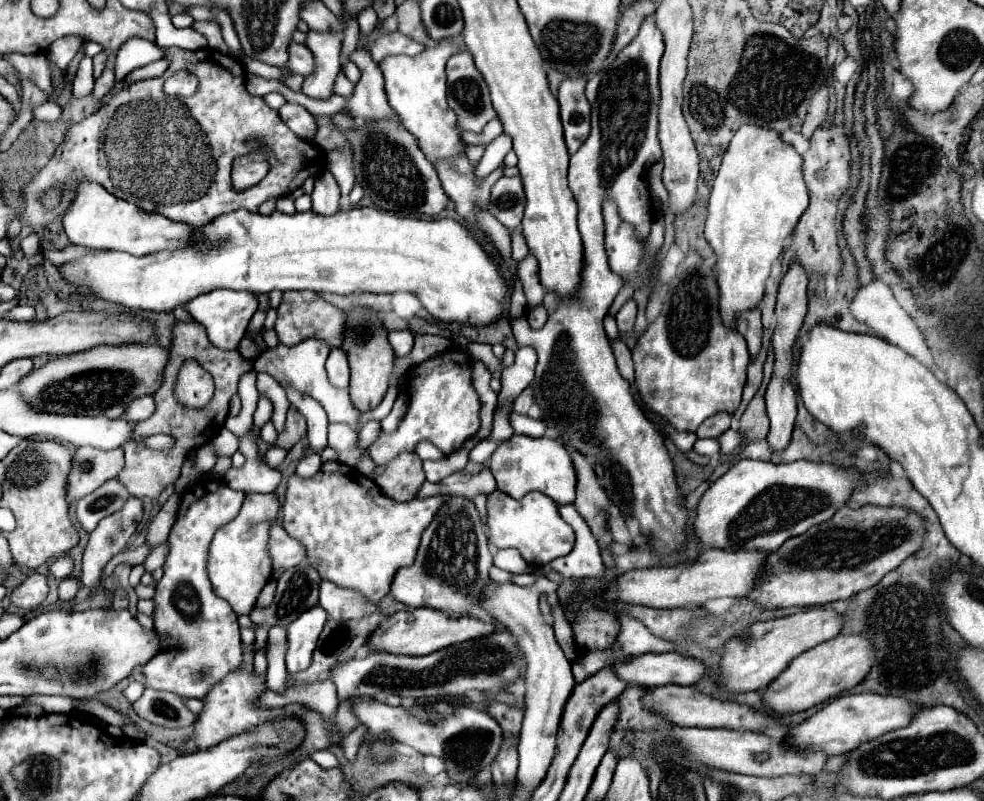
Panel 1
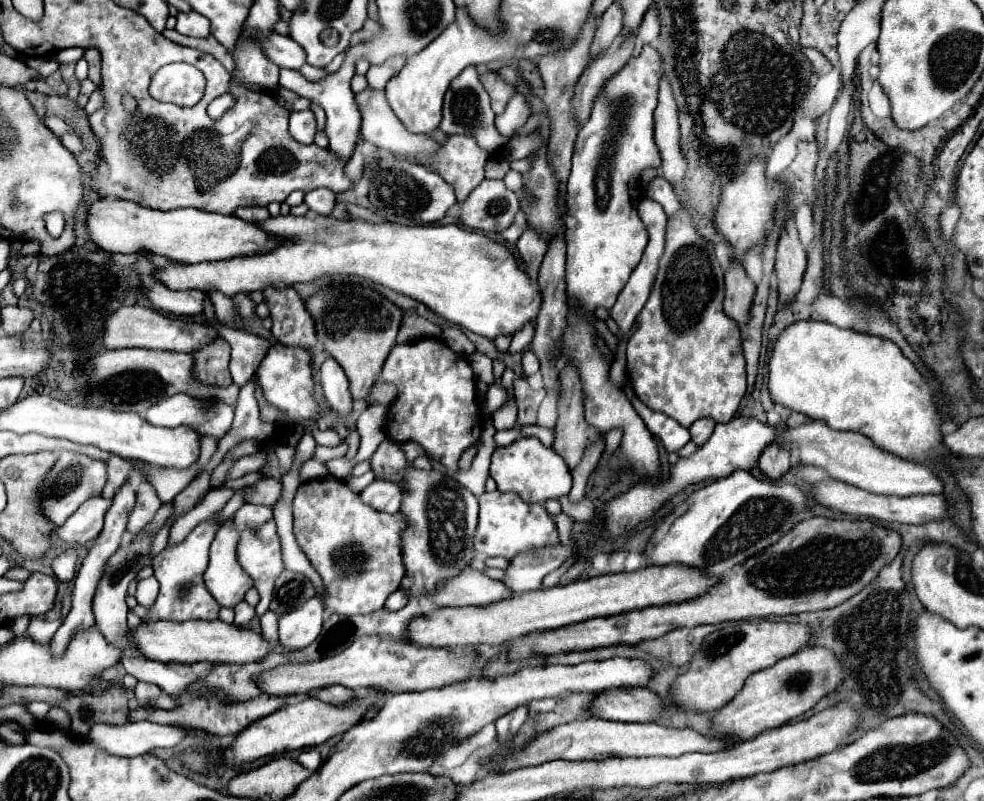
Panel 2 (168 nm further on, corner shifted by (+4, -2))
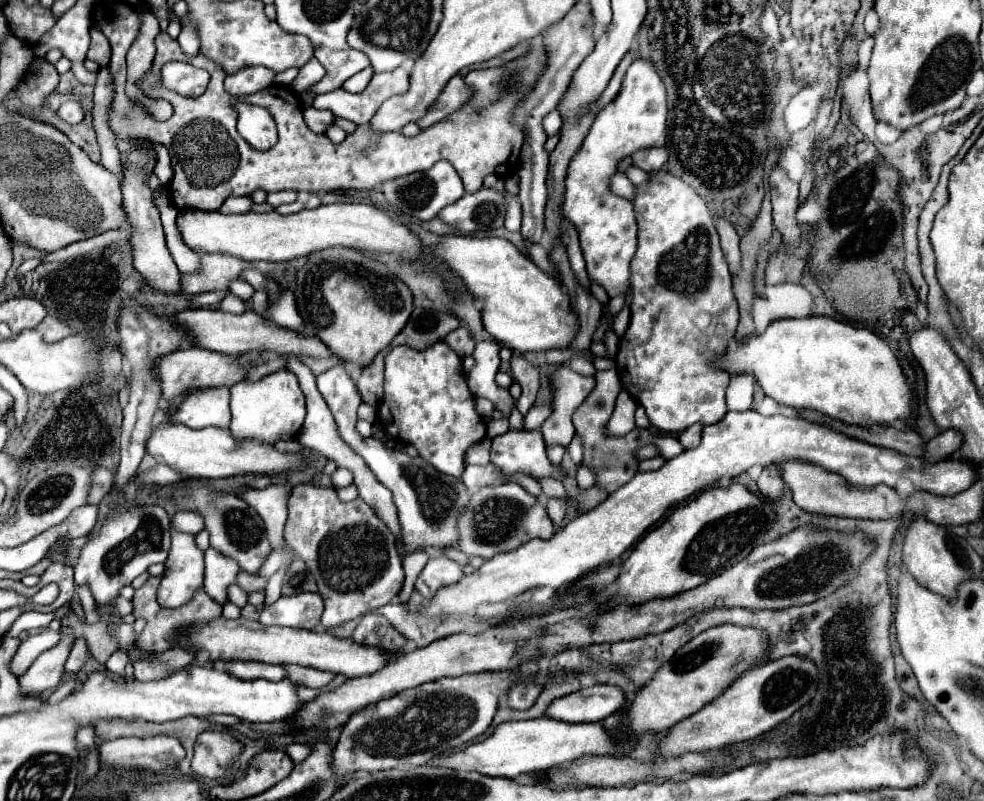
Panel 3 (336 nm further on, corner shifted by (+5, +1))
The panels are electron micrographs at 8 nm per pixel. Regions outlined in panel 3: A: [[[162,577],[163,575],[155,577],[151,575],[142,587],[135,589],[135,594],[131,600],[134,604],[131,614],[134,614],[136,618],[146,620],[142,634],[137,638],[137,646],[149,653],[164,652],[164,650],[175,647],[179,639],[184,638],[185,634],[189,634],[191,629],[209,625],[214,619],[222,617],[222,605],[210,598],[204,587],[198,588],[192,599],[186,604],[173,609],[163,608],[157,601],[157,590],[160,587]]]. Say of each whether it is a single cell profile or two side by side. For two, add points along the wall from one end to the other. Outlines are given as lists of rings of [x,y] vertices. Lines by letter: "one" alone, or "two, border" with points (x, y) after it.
A: one

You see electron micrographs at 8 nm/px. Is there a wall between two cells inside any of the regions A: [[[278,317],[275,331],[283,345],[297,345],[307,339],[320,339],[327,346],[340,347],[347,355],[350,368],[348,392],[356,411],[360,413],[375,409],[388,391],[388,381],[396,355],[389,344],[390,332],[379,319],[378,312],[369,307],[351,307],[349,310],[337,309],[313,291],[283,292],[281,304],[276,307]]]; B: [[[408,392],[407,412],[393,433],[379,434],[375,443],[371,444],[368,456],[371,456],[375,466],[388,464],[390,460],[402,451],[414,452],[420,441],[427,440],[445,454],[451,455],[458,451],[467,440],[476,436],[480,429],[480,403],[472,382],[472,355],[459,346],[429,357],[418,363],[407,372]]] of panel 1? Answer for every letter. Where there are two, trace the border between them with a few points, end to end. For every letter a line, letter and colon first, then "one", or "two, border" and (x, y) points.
A: two, border (344, 310), (345, 320), (339, 343), (340, 346)
B: one

